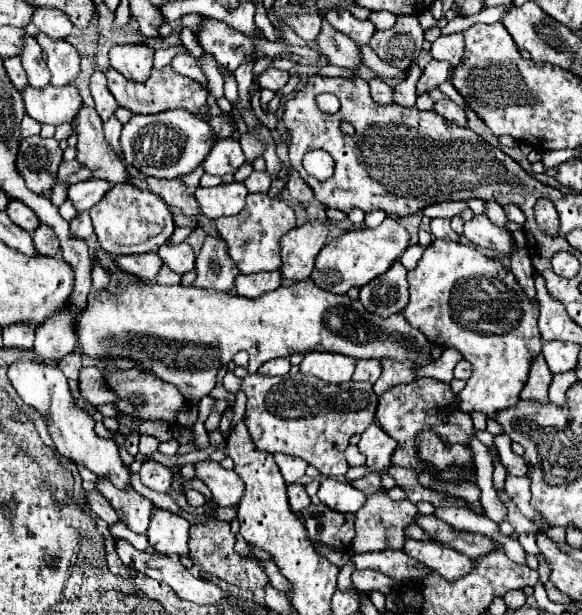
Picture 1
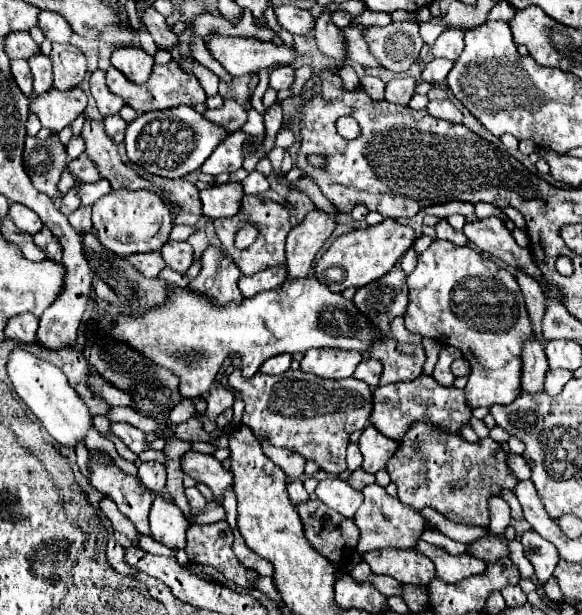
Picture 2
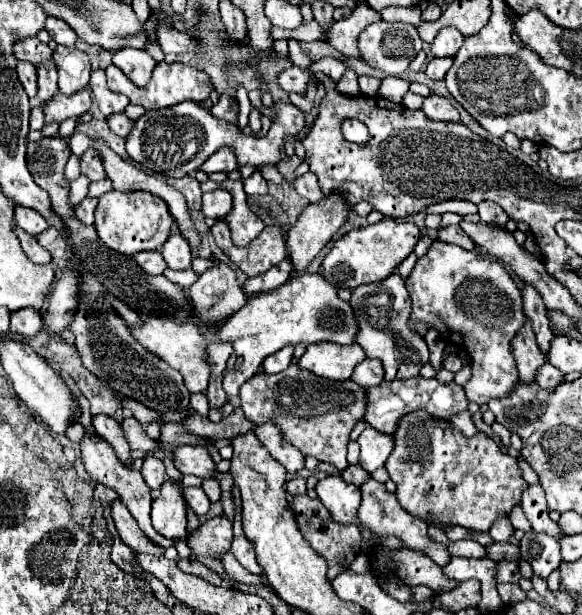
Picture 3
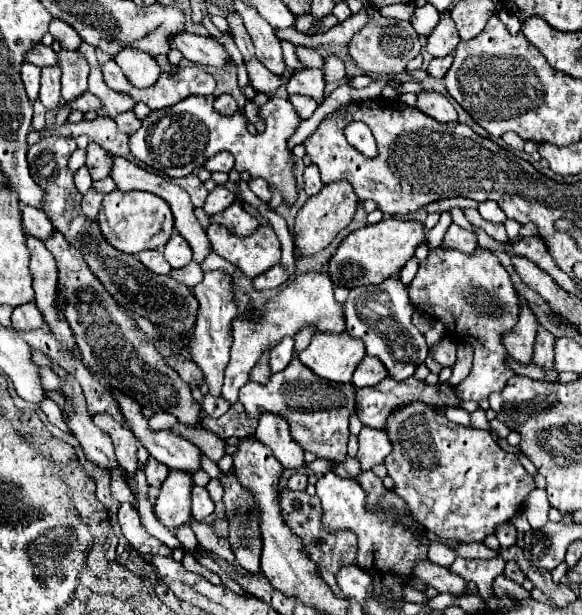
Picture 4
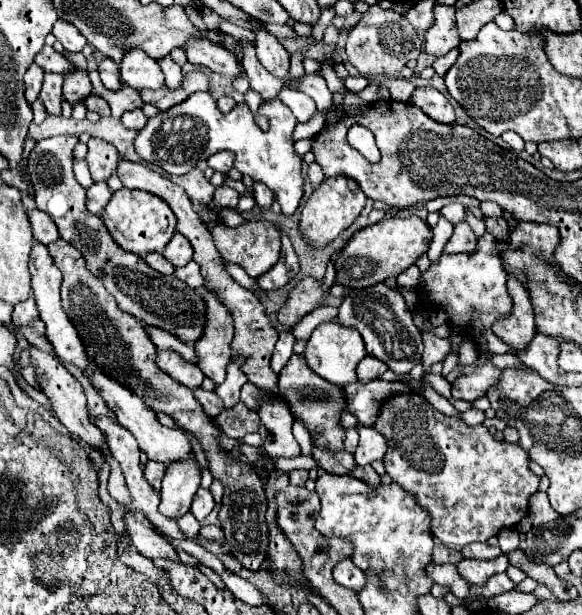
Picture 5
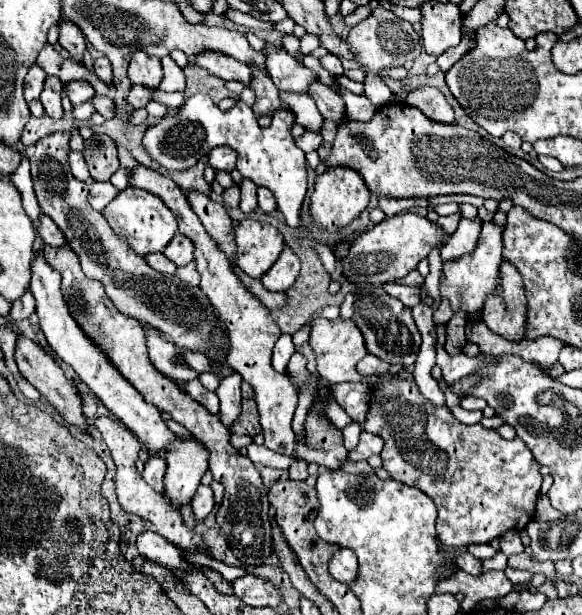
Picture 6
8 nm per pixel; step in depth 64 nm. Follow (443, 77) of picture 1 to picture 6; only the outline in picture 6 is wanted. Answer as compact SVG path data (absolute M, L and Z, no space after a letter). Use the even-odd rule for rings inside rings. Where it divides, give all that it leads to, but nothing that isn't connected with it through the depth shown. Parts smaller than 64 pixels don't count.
M474 34L462 36L462 42L460 42L458 46L454 46L454 48L448 48L448 50L436 60L436 64L440 66L442 72L448 72L472 46L474 46Z

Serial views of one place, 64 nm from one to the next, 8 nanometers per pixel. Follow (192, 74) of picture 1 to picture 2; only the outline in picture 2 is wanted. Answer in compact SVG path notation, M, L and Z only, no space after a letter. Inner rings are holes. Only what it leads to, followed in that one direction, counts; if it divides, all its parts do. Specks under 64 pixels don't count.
M181 60L180 66L183 70L195 75L205 90L207 96L214 96L218 93L219 77L199 63Z

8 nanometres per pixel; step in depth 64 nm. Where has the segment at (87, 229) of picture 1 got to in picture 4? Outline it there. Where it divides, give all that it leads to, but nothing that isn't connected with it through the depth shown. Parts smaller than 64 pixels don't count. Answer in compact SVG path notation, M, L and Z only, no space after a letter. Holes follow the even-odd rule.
M88 190L86 192L86 196L82 198L82 212L90 218L90 220L94 220L96 218L96 214L98 214L98 210L100 210L100 202L102 202L102 198L104 198L104 194L100 194L100 192L96 192L96 190Z

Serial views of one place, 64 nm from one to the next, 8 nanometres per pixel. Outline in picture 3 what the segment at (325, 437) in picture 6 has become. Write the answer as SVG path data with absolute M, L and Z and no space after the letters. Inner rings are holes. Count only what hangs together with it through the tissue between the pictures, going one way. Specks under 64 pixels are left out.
M348 466L344 472L342 472L342 478L346 480L346 482L350 482L350 484L356 484L356 486L360 486L360 484L364 484L364 480L368 480L368 472L364 472L360 466Z

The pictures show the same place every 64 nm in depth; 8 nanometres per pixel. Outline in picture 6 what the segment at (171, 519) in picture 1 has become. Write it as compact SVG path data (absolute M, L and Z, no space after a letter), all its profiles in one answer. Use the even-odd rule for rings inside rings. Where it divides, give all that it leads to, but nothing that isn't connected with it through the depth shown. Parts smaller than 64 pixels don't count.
M180 438L168 450L166 462L168 462L168 468L166 468L166 476L164 476L164 496L172 502L172 508L182 508L182 506L190 504L196 488L200 486L200 480L208 468L208 452L198 440Z

